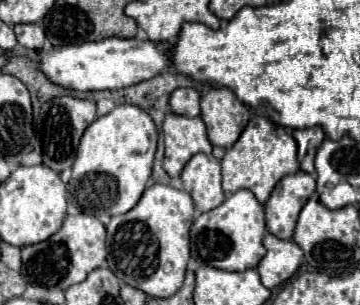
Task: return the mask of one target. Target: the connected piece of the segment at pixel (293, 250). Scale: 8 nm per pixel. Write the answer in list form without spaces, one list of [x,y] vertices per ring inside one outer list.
[[[271,234],[263,238],[267,254],[261,258],[257,272],[265,288],[277,288],[287,282],[303,262],[303,252],[293,240],[279,240]]]

